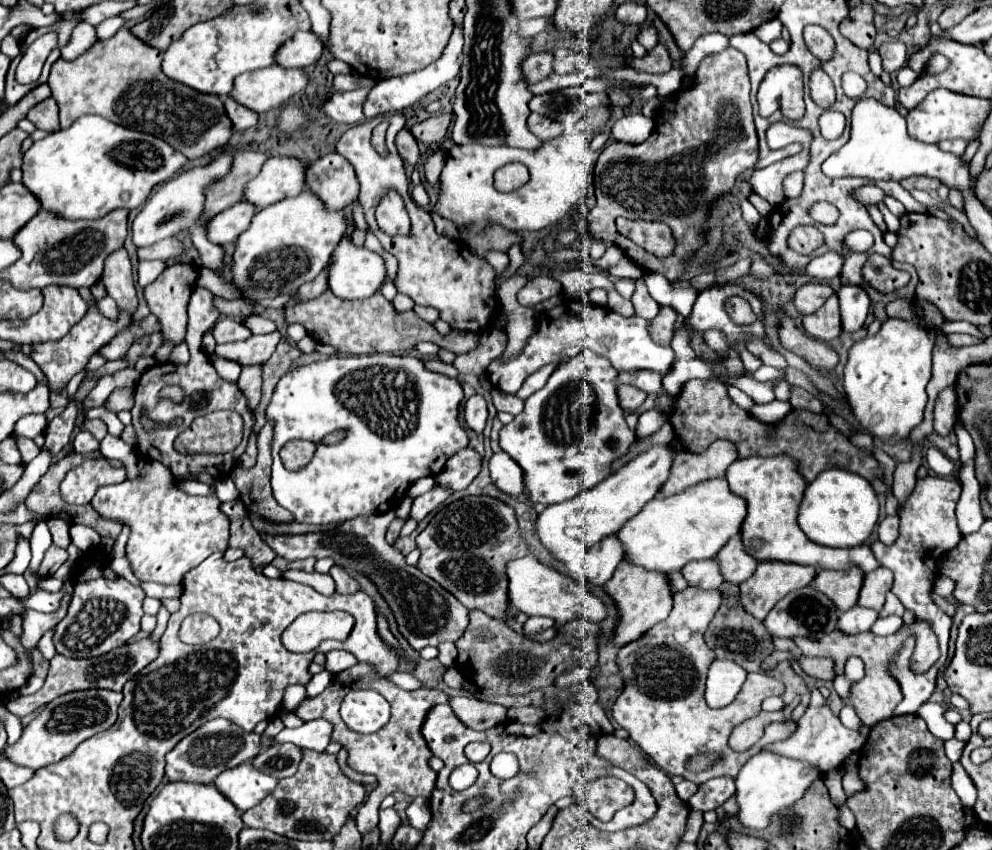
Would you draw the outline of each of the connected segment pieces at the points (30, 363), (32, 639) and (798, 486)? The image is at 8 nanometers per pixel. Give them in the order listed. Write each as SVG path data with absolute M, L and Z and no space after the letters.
M8 350L4 351L3 354L5 355L7 360L13 361L21 367L32 372L34 376L37 376L37 378L39 378L39 380L43 378L43 372L41 372L37 364L31 358L25 356L21 350Z
M69 596L63 598L61 608L53 614L41 614L41 612L35 612L35 610L25 610L23 612L23 616L21 616L23 618L23 630L21 630L19 640L21 640L21 646L25 648L25 654L27 654L29 660L31 660L31 654L33 654L35 646L37 646L37 640L43 636L43 632L57 626L57 622L65 616L67 602L69 602Z
M791 456L739 458L727 468L727 482L729 490L747 502L747 516L741 524L741 538L747 554L755 556L757 562L779 560L827 570L847 570L851 566L859 566L865 572L879 568L867 544L853 548L827 548L805 538L797 526L797 506L805 490L805 480L799 476L797 462Z

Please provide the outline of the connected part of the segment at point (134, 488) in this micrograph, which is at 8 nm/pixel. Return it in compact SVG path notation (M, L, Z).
M153 462L153 466L143 468L135 480L125 480L119 484L101 486L91 500L91 506L107 520L121 522L129 526L127 540L127 560L131 564L133 574L143 582L159 582L159 584L181 584L183 574L191 568L199 566L213 552L225 552L229 540L229 518L219 510L221 502L215 496L191 496L177 488L171 480L169 470Z

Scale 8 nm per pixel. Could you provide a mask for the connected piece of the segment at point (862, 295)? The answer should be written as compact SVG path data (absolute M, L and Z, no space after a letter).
M841 286L837 292L839 308L841 308L841 328L851 334L863 328L869 314L869 296L859 286Z

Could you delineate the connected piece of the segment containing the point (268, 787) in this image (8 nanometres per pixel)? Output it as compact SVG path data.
M245 762L219 774L213 784L231 804L235 804L239 814L243 814L255 804L259 804L267 794L271 794L277 780L255 770L251 762Z

